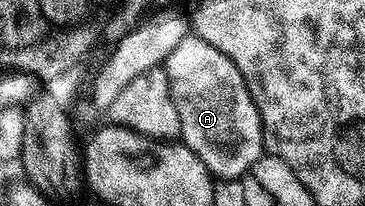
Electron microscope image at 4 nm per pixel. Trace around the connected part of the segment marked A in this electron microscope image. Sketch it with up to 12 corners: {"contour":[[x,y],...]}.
{"contour":[[187,36],[163,62],[180,138],[213,179],[265,153],[242,72]]}

